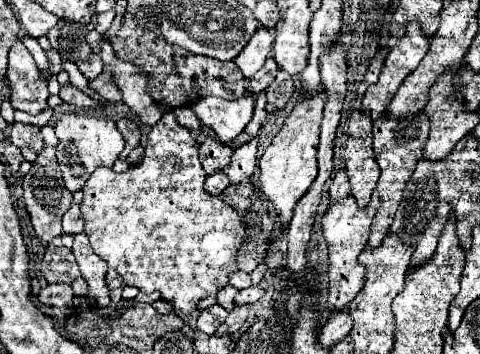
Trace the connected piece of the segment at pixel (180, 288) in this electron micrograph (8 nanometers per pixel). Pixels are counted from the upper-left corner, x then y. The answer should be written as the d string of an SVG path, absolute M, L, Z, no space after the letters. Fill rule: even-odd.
M172 111L164 113L162 119L160 119L160 123L156 123L152 127L150 135L148 135L148 145L146 145L146 153L144 153L142 161L138 165L128 167L124 173L114 173L112 169L104 169L104 167L102 169L96 169L90 175L90 179L86 181L86 185L82 187L84 199L82 199L82 205L80 205L82 215L84 215L84 233L90 237L90 245L94 249L94 253L100 255L112 269L116 269L122 275L122 279L124 279L126 285L134 285L134 287L138 287L144 293L160 291L162 293L162 299L168 301L168 303L172 303L172 307L180 309L182 313L194 311L196 309L196 303L202 297L214 295L220 287L228 285L228 275L232 271L236 271L236 253L238 253L242 241L246 239L246 233L244 233L244 227L242 227L242 221L240 221L238 213L228 203L224 203L220 197L210 195L210 193L204 191L202 185L204 185L204 179L206 179L206 173L204 173L204 169L202 169L202 165L198 161L198 147L196 145L198 143L192 139L190 131L186 127L182 127L182 125L176 123Z

